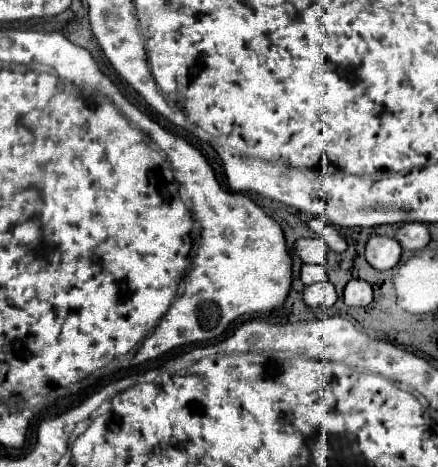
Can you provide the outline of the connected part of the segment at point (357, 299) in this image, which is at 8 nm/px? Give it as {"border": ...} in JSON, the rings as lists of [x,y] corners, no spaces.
{"border":[[[349,280],[345,286],[345,304],[351,308],[367,306],[373,300],[373,290],[365,280]]]}

